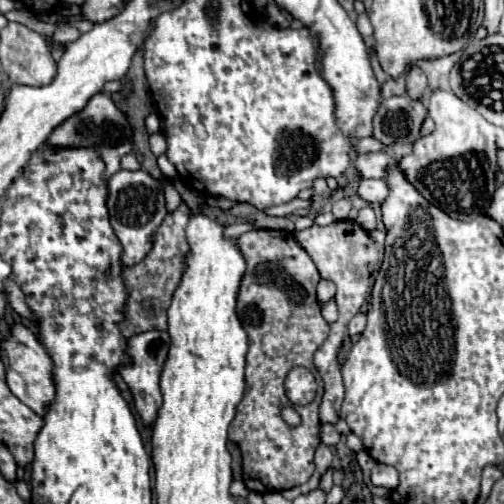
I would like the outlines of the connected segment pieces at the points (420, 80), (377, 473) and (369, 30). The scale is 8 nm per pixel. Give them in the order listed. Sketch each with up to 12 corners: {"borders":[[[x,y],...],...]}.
{"borders":[[[419,67],[407,73],[407,93],[423,99],[429,91],[427,77]],[[377,463],[371,469],[371,483],[395,489],[397,469]],[[365,13],[357,19],[357,29],[369,53],[373,53],[373,27]]]}

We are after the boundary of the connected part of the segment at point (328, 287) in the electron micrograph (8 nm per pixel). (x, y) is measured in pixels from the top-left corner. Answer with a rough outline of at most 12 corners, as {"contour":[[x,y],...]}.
{"contour":[[321,279],[317,285],[317,301],[331,301],[335,295],[335,285]]}

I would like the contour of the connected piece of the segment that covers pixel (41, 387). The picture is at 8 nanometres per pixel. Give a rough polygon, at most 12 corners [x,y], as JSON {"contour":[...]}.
{"contour":[[15,325],[1,343],[7,385],[37,415],[55,401],[53,359]]}

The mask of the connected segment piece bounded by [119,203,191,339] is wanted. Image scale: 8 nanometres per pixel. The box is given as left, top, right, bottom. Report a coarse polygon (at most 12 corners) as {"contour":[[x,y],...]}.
{"contour":[[185,203],[165,217],[149,255],[121,275],[121,335],[167,329],[189,251]]}

